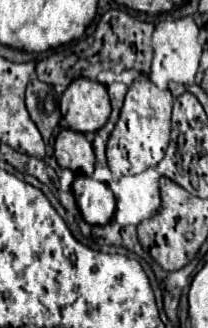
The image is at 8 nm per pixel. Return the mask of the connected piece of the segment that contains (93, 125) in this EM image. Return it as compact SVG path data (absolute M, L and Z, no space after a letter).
M87 78L73 80L61 96L61 114L71 130L97 132L111 114L107 88Z

